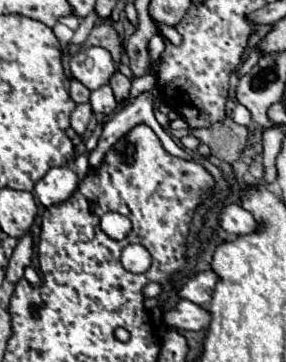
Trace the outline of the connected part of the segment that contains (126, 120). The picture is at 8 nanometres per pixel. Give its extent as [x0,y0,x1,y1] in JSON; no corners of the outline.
[90,89,194,169]

